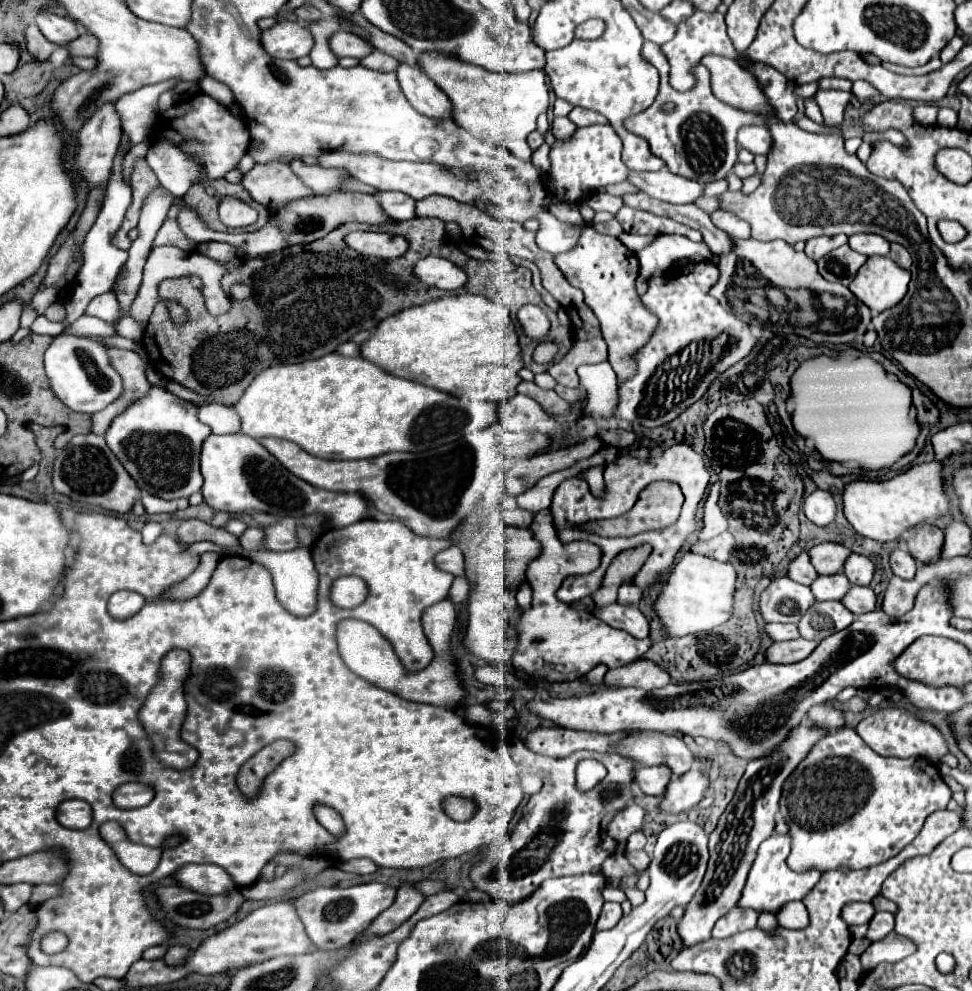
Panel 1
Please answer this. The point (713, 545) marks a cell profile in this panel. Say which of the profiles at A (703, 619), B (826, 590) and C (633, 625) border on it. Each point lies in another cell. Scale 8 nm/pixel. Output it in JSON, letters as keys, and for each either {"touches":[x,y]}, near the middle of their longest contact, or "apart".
{"A":{"touches":[709,556]},"B":"apart","C":"apart"}

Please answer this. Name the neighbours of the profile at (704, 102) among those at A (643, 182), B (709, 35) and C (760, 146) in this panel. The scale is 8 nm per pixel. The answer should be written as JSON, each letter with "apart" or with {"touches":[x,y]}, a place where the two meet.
{"A":{"touches":[684,176]},"B":{"touches":[669,73]},"C":{"touches":[743,127]}}

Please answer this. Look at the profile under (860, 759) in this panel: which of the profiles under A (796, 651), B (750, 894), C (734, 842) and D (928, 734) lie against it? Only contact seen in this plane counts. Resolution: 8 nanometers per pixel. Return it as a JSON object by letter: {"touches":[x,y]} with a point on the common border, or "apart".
{"A":"apart","B":{"touches":[788,864]},"C":{"touches":[794,769]},"D":{"touches":[877,753]}}

